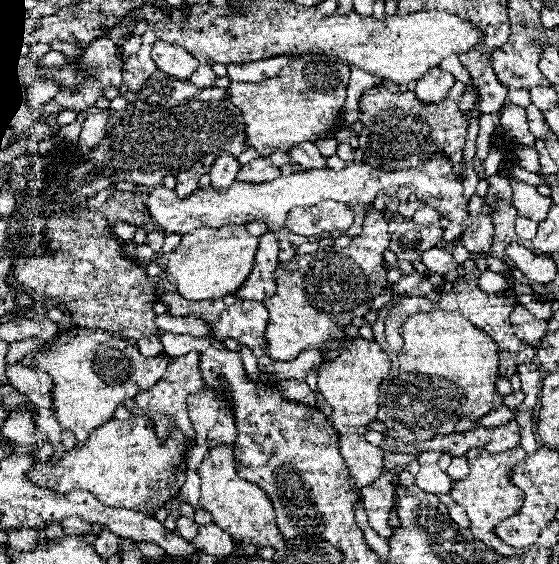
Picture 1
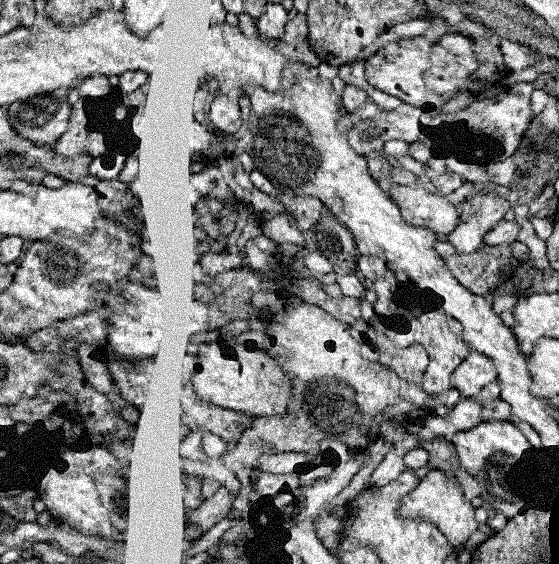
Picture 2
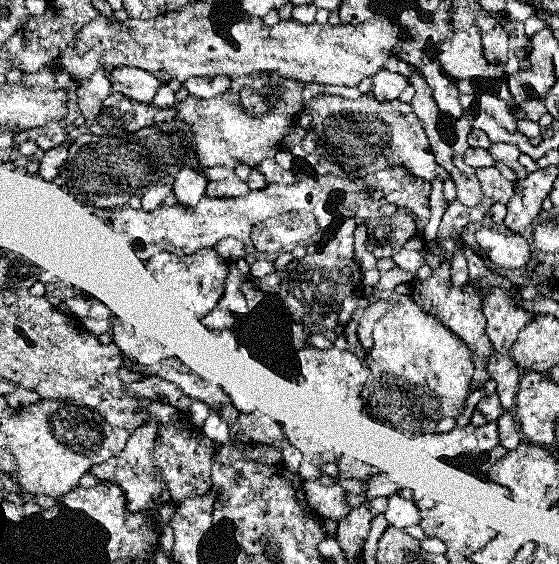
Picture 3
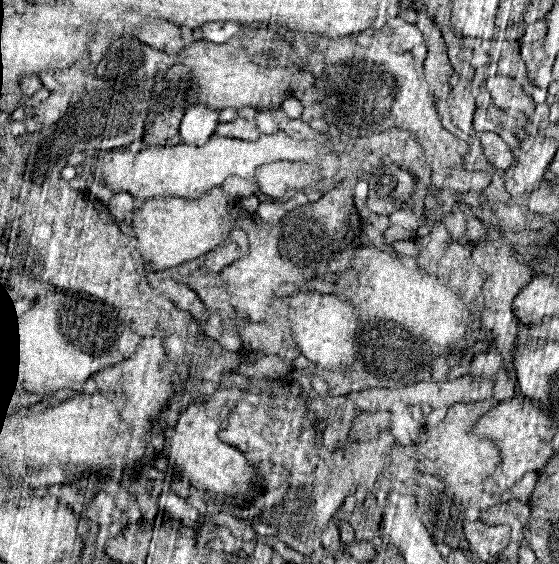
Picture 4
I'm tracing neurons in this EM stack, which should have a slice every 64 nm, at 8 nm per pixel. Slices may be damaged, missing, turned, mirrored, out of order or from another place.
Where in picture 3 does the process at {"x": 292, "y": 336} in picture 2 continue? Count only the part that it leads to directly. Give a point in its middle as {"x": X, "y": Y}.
{"x": 419, "y": 373}

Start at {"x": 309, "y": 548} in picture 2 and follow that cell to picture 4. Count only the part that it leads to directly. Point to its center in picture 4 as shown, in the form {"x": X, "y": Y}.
{"x": 422, "y": 555}

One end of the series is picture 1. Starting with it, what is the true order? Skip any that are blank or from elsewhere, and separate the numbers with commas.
1, 3, 4, 2

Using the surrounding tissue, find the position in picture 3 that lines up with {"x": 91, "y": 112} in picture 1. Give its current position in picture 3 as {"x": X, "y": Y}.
{"x": 54, "y": 137}

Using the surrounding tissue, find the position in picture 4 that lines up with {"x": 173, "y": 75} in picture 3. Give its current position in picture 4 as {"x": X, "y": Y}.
{"x": 185, "y": 19}

